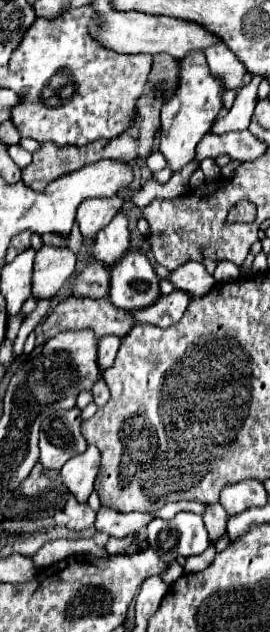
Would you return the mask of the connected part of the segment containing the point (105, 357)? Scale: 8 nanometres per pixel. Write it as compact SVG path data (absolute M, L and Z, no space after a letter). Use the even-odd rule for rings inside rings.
M104 337L98 341L98 367L100 367L100 371L112 367L120 343L122 343L122 339L116 339L116 337Z

